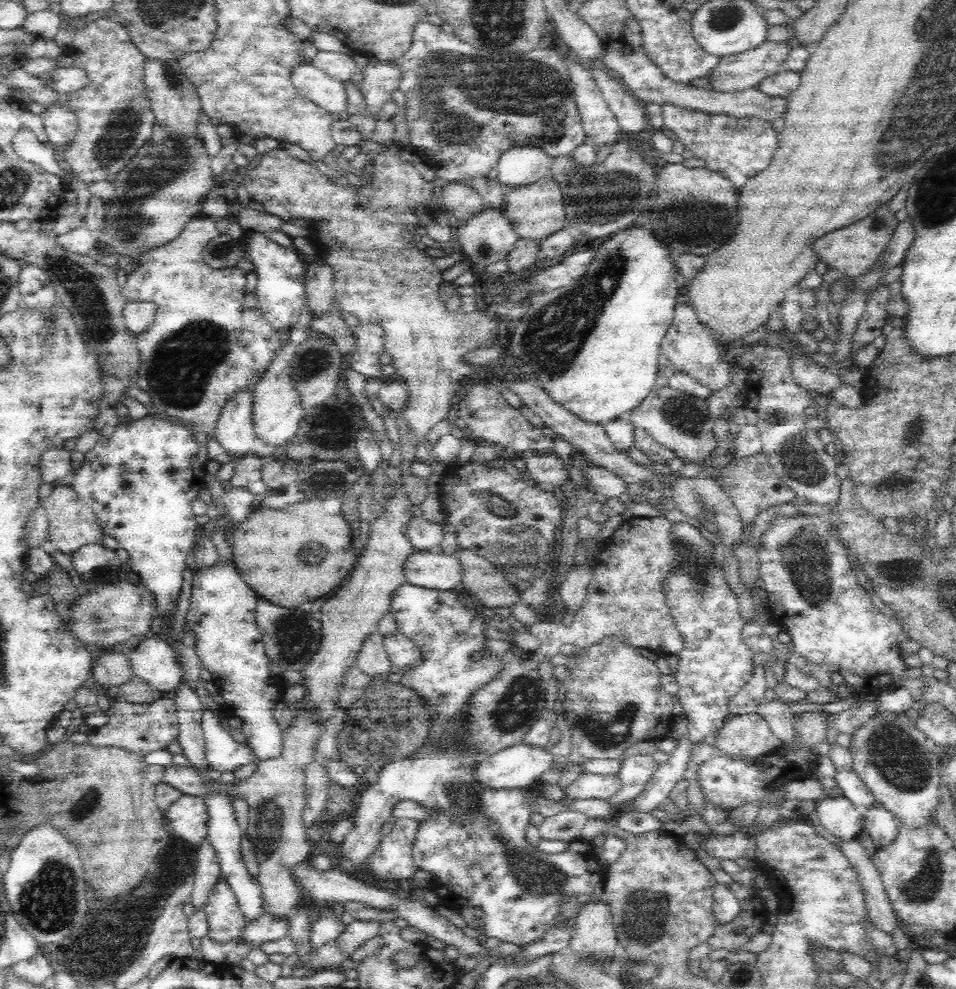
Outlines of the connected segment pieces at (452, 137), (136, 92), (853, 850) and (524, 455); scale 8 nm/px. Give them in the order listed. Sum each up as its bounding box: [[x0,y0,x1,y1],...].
[[380,18,586,184],[63,16,155,185],[834,839,900,933],[518,448,568,488]]

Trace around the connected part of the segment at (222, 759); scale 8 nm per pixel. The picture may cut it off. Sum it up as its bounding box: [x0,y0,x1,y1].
[201,710,254,772]

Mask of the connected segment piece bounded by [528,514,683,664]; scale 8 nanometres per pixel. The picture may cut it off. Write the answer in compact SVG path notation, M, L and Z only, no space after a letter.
M665 515L654 517L628 517L620 528L607 540L596 555L596 571L593 573L591 583L587 587L582 608L569 622L556 622L554 619L538 620L529 628L529 633L540 641L540 648L533 652L536 663L549 662L555 655L561 653L565 644L572 644L578 650L586 649L601 642L607 637L620 637L628 641L628 645L646 648L657 654L678 654L683 650L683 639L680 637L673 617L669 612L666 598L663 594L663 581L678 564L676 547L670 537L670 526L673 522L666 519Z

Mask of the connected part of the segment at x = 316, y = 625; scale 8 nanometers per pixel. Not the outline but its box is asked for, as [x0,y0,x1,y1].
[255,594,321,670]

